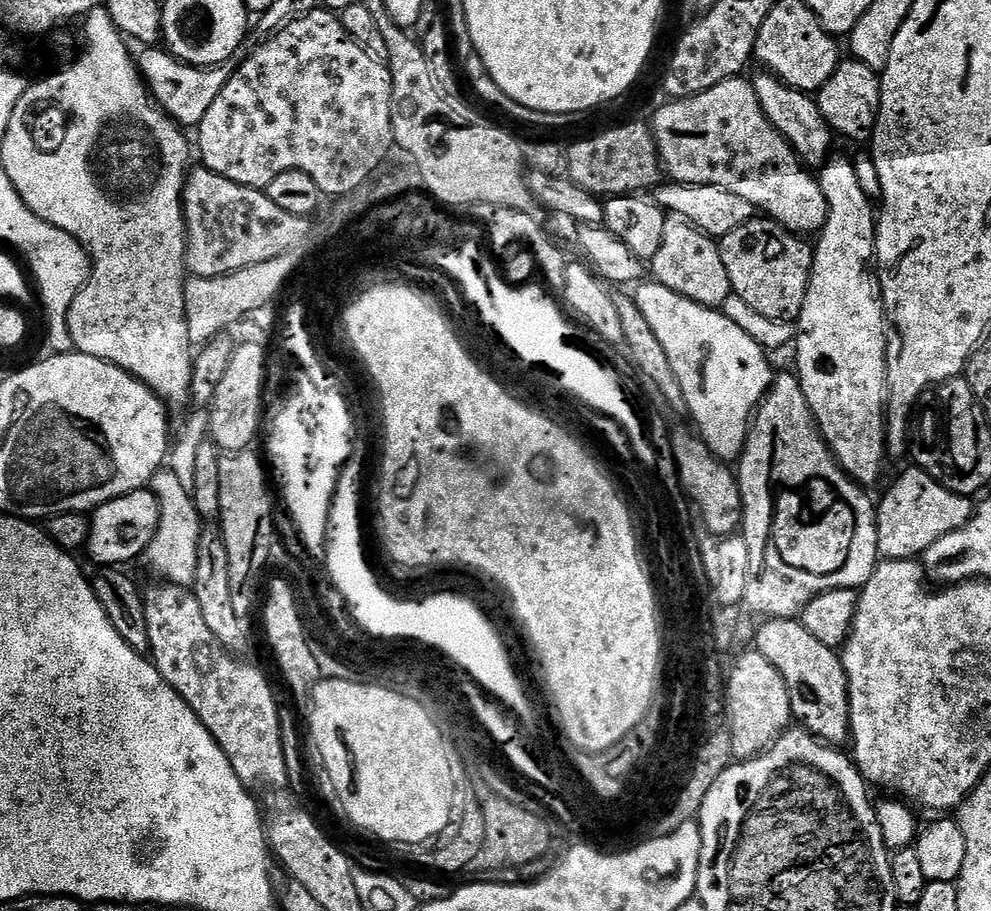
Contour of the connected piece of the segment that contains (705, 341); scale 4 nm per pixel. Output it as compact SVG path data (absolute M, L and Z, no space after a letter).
M655 282L641 283L636 290L636 305L650 322L650 328L657 335L658 342L662 342L666 358L670 358L674 378L678 378L678 386L682 386L684 408L696 423L695 431L719 460L735 461L743 452L744 445L748 443L753 415L772 385L774 367L772 368L771 362L768 361L769 353L758 342L754 342L754 338L750 338L750 334L746 334L742 326L734 326L734 322L730 322L730 318L726 318L723 311L702 306Z

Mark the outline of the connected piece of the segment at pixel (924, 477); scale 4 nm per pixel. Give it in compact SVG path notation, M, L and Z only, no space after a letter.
M923 467L908 468L888 488L888 493L875 505L878 546L884 560L910 560L923 557L924 551L938 538L946 538L954 530L966 526L974 504L942 486Z

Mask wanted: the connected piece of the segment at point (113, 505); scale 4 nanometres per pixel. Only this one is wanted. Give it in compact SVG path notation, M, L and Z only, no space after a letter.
M142 487L130 494L119 496L102 506L98 506L91 513L90 519L92 525L90 526L90 538L88 539L86 555L96 563L96 566L128 566L131 560L136 560L139 556L141 559L152 544L152 539L158 530L158 522L160 521L160 503L151 490Z

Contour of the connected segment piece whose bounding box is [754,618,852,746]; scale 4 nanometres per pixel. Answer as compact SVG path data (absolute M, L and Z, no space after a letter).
M765 619L764 624L755 629L754 648L766 658L770 658L772 665L782 674L786 682L786 690L790 690L792 715L803 727L807 728L817 740L829 746L844 746L849 743L852 727L850 726L850 702L848 701L848 679L844 669L843 659L837 649L822 646L806 626L800 624L799 619Z

